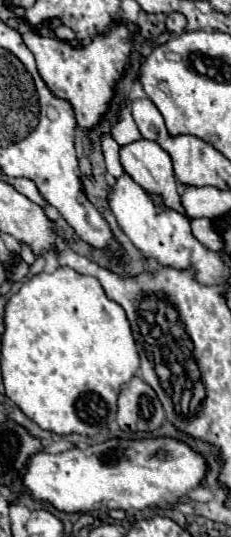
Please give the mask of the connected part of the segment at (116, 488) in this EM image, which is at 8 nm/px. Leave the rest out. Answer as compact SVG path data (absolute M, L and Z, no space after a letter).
M122 438L90 446L86 450L66 450L60 454L36 452L22 476L24 488L32 498L68 514L88 514L100 508L170 508L180 496L196 488L206 474L202 456L186 444L170 438L150 438L140 442L122 442Z

